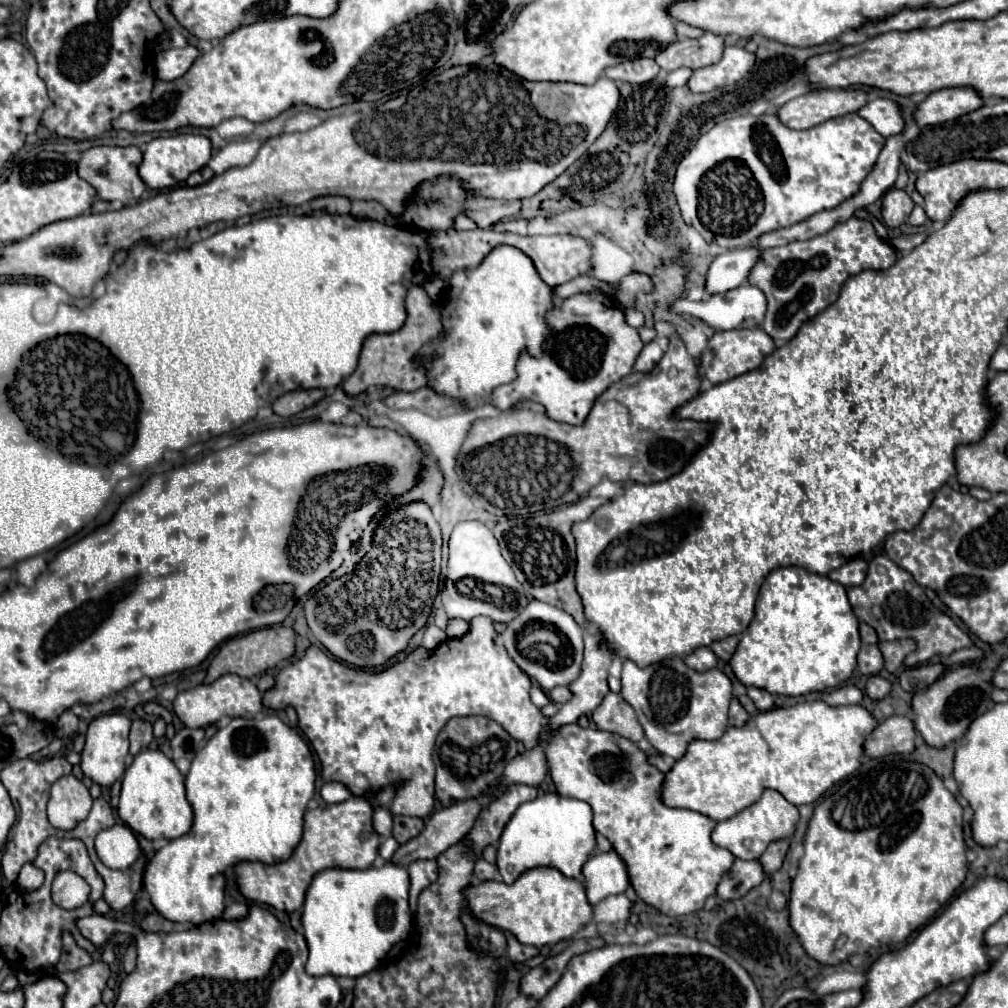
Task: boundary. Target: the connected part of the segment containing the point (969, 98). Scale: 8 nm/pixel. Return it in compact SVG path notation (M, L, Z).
M956 87L956 89L940 89L930 93L914 111L914 121L918 127L938 125L952 121L972 109L978 109L982 99L976 95L974 89Z

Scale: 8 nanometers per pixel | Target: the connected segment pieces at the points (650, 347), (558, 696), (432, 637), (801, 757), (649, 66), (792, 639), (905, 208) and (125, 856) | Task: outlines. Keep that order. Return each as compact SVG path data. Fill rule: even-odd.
M650 341L644 345L644 349L640 351L638 359L634 361L634 371L650 371L662 357L662 349L656 341Z
M556 687L556 689L550 691L550 697L552 697L552 701L564 705L564 703L568 703L572 699L572 691L568 687Z
M434 624L427 625L425 629L425 634L423 635L423 645L427 649L434 649L437 647L442 641L447 639L446 633Z
M804 701L792 707L774 707L750 717L742 727L728 727L716 741L694 739L682 759L678 759L666 773L660 799L668 807L698 811L714 821L724 821L740 809L760 799L764 789L776 789L792 805L814 803L834 783L858 769L862 759L862 743L876 727L876 719L860 705L830 707L824 701Z
M646 57L628 59L614 67L604 69L604 75L614 81L628 81L628 83L640 83L640 85L652 81L658 73L660 73L660 67L656 65L656 61Z
M780 567L764 579L756 599L756 615L738 643L730 667L746 687L756 685L768 689L772 695L800 697L834 689L856 669L856 653L862 645L858 625L860 621L852 611L844 585L800 567Z
M890 189L882 201L882 219L888 227L900 227L912 209L914 201L904 189Z
M116 823L108 829L102 829L96 837L94 847L100 861L110 869L130 867L140 853L134 833L124 823Z

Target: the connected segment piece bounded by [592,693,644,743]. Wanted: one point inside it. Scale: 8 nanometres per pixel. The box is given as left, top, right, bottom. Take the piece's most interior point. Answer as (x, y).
(615, 715)

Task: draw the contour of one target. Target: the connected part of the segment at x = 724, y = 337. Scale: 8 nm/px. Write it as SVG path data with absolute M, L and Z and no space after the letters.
M734 329L734 331L716 331L708 341L706 349L700 355L702 375L710 383L724 383L734 377L740 377L752 369L756 369L762 359L774 351L774 341L762 329Z

